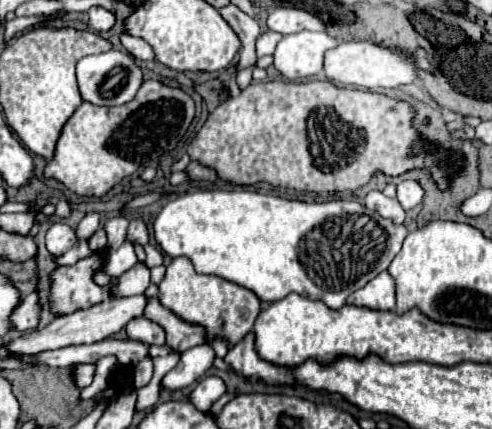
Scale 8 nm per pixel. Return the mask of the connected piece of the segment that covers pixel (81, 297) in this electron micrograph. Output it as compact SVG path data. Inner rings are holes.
M90 256L78 260L74 266L58 266L52 274L50 306L56 316L72 314L74 310L86 310L98 302L106 302L112 296L104 294L104 288L94 284L92 276L100 270L102 258Z

